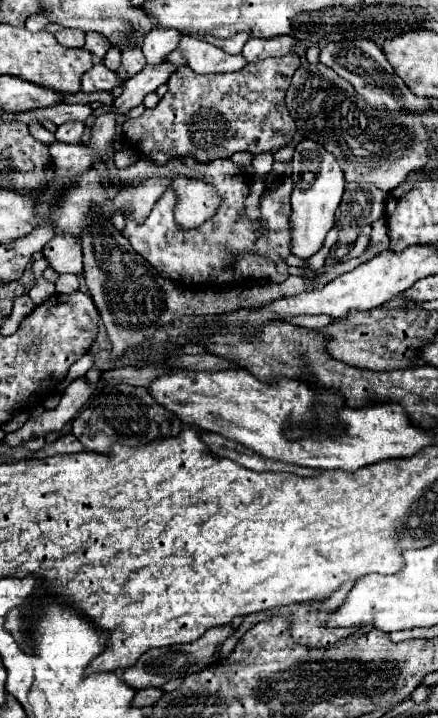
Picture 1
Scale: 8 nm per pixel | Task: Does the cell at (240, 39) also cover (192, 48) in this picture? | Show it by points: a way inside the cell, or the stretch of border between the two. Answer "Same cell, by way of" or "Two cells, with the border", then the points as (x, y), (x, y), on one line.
Two cells, with the border (210, 40), (212, 44), (215, 44), (219, 49), (225, 50), (227, 53), (230, 53), (231, 55), (242, 54)

